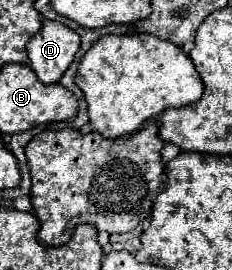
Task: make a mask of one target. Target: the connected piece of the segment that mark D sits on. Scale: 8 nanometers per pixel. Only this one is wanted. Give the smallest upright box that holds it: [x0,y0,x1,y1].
[28,21,80,83]

